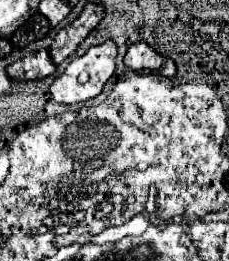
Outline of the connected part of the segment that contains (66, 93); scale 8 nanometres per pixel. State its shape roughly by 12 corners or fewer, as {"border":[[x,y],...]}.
{"border":[[108,40],[72,60],[50,86],[60,104],[98,96],[114,74]]}

